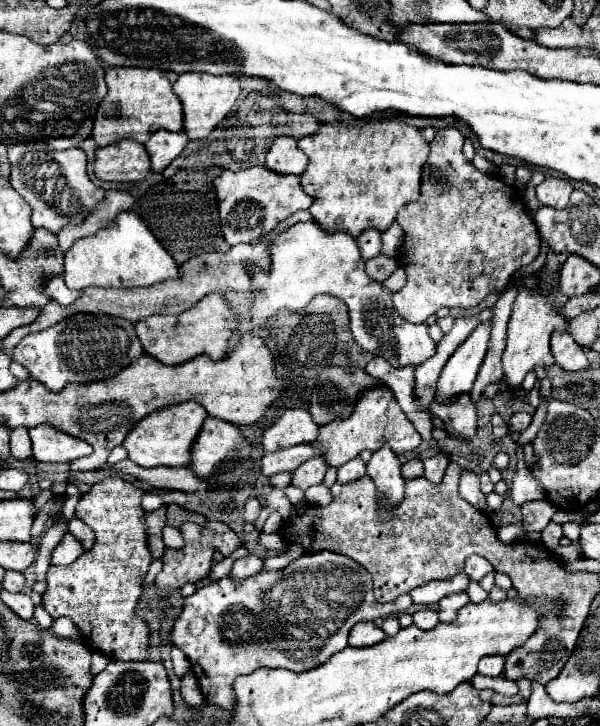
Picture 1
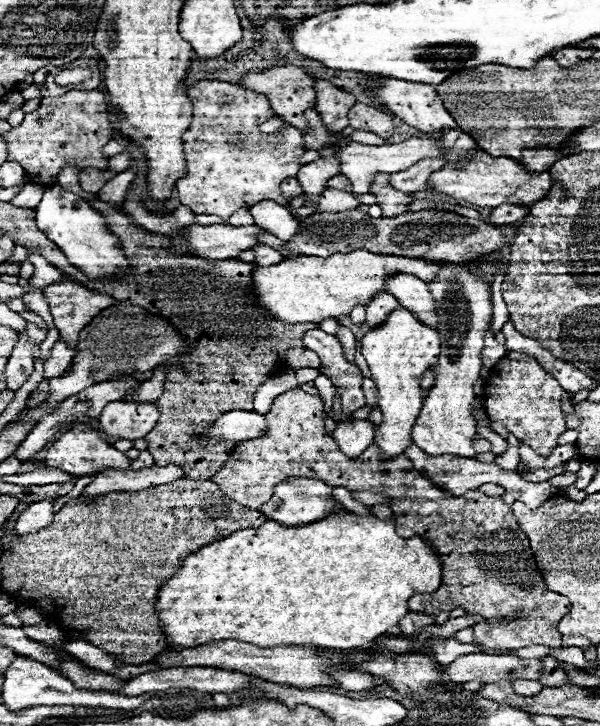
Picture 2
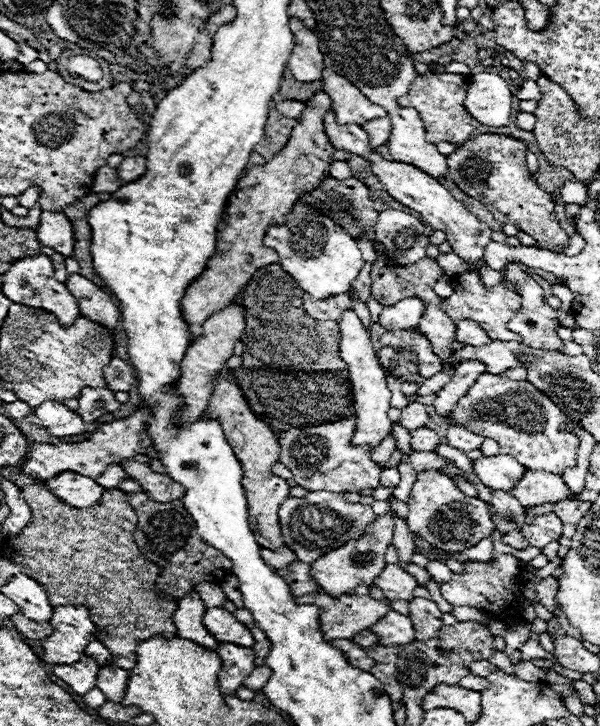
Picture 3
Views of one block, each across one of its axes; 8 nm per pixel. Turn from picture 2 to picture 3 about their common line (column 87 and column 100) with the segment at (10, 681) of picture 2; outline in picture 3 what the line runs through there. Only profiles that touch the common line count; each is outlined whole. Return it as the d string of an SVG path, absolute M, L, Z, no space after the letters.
M94 688L94 692L88 692L88 694L84 696L84 702L86 702L86 706L90 706L90 708L100 708L100 706L106 702L106 696L104 696L98 688Z

